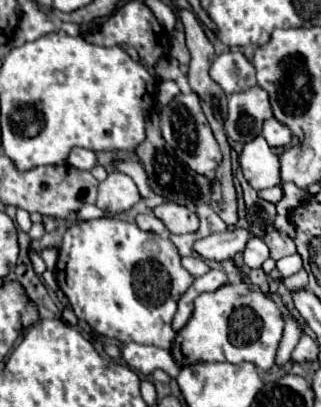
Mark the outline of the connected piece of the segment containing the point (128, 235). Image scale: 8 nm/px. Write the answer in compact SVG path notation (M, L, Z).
M114 217L84 221L66 229L62 247L58 249L58 263L54 275L60 289L70 299L76 317L90 323L96 333L110 339L118 339L122 343L134 341L160 349L170 349L176 337L172 329L172 317L176 315L178 299L194 281L194 277L182 267L178 249L172 245L170 239L162 239L156 233L142 231L134 223L126 223Z

